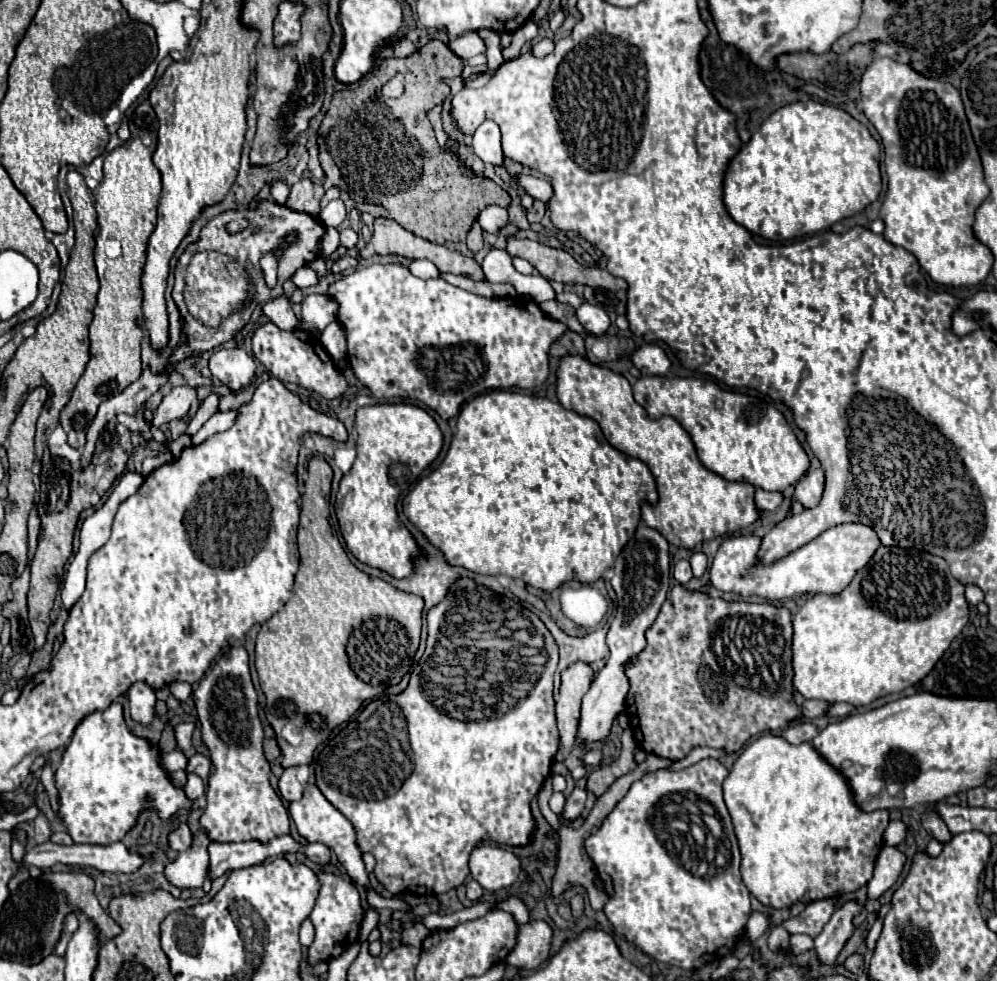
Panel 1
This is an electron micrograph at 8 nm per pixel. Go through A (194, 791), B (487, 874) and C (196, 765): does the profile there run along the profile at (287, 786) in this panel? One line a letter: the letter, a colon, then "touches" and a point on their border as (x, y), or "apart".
A: apart
B: apart
C: apart

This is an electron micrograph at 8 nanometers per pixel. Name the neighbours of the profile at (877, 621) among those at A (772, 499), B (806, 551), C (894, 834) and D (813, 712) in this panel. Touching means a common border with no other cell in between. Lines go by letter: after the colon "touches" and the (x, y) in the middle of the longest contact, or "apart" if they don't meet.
A: apart
B: touches (849, 582)
C: apart
D: touches (818, 699)

